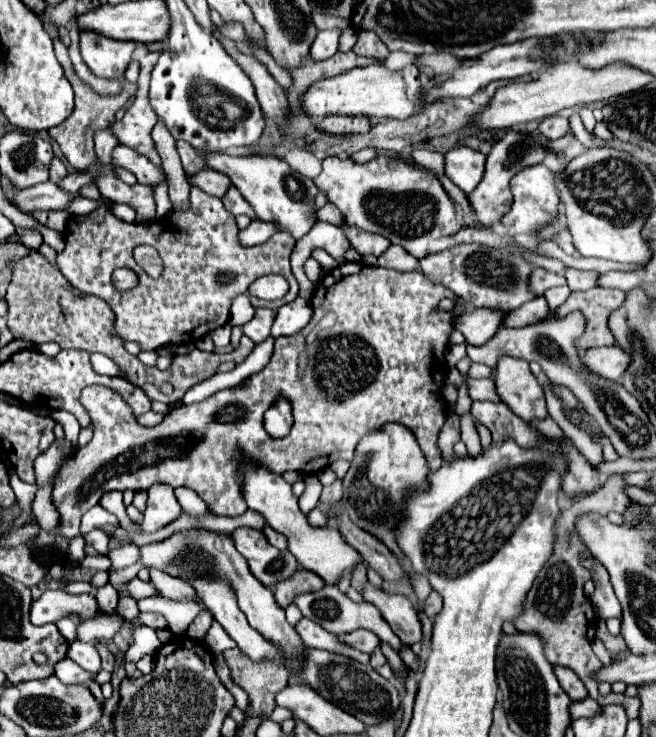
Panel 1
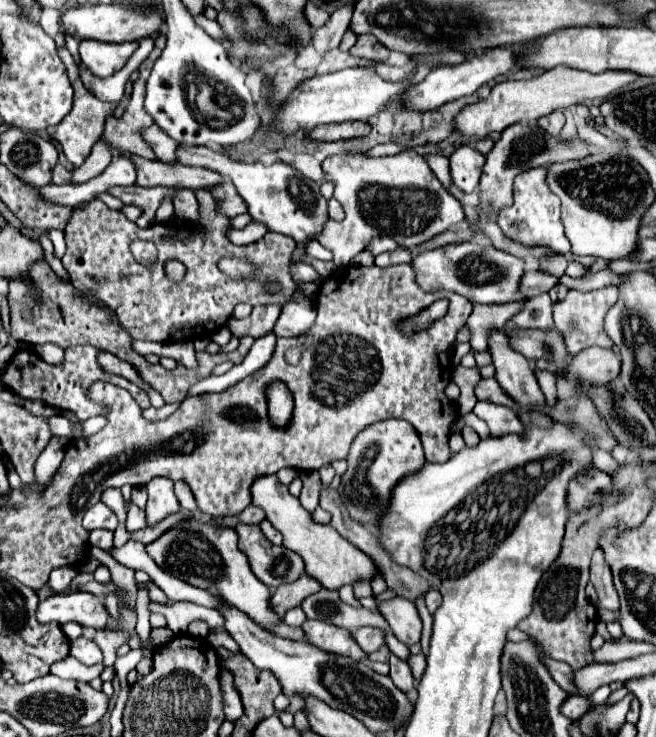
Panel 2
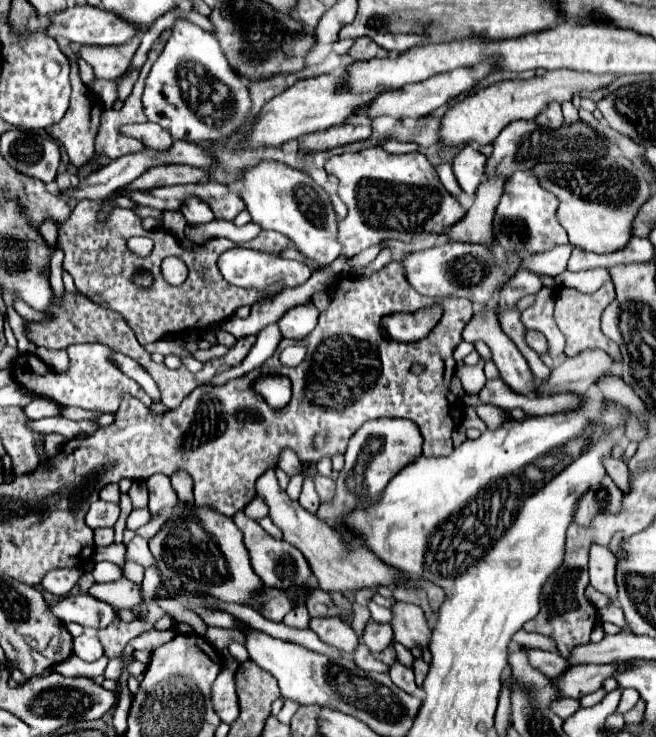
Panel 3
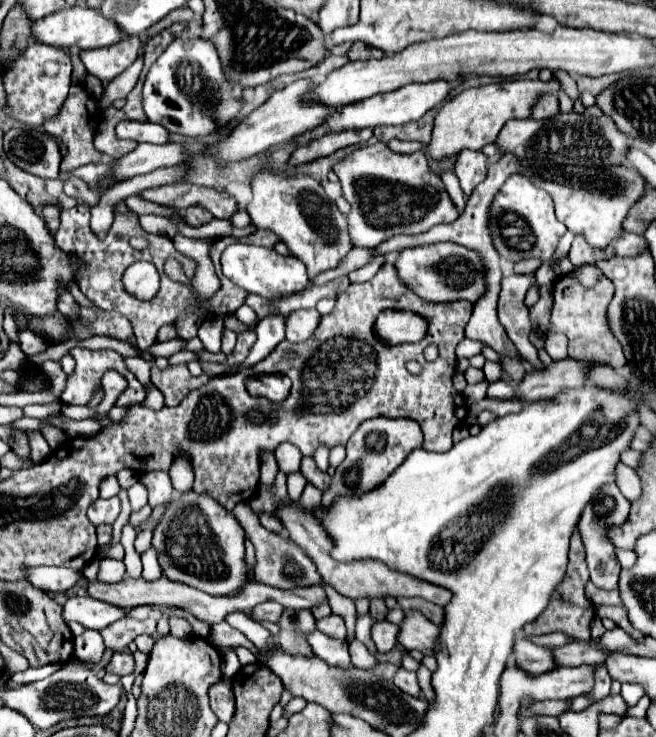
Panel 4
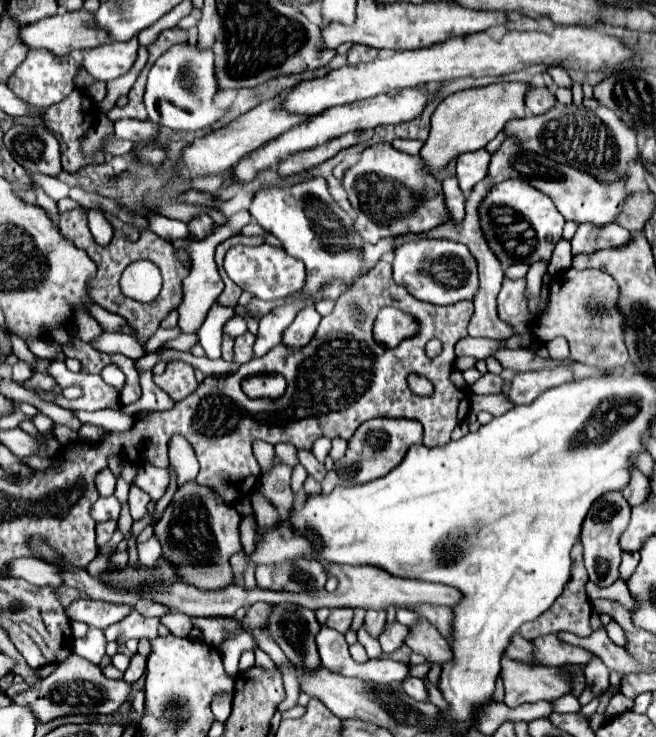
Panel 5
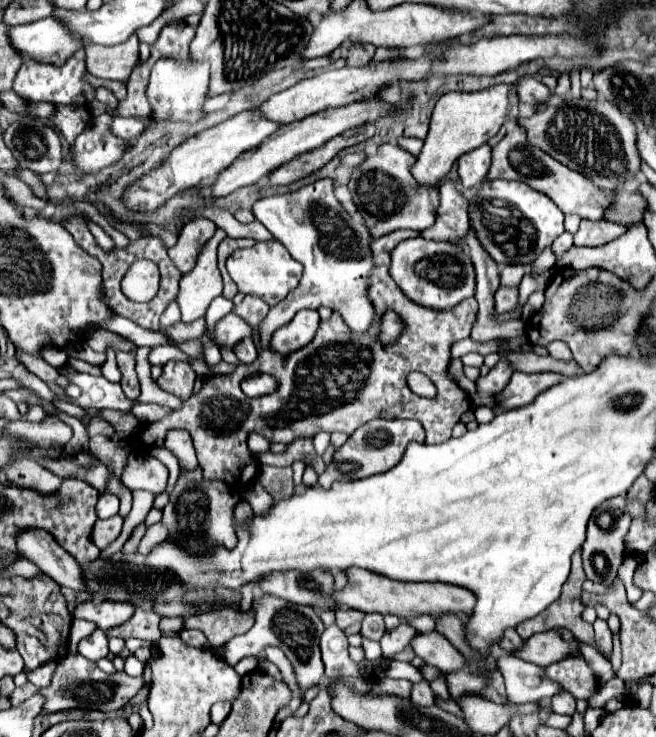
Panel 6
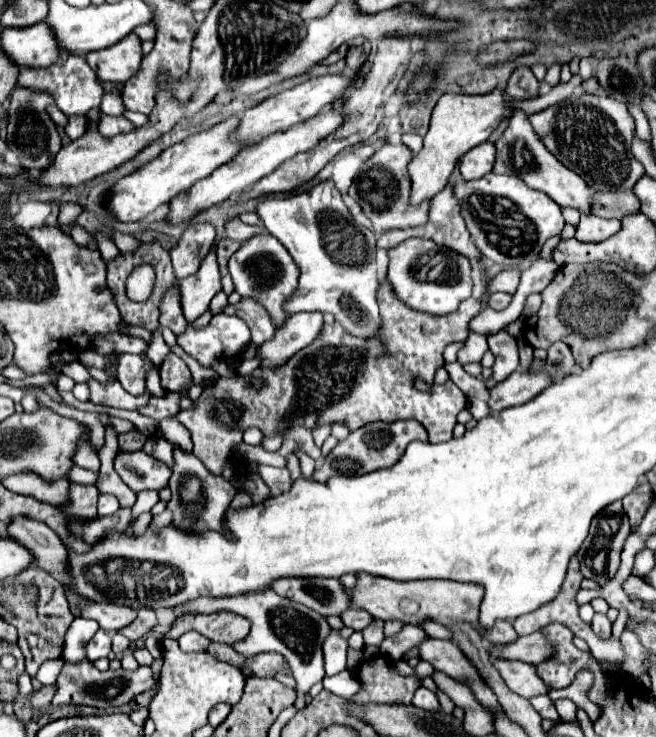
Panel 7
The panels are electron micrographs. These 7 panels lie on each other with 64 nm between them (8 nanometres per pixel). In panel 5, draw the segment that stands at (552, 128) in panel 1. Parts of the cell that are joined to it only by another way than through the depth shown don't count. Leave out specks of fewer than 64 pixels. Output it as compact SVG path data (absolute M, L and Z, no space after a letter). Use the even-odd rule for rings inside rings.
M530 86L528 94L526 94L526 106L536 116L548 112L554 106L554 102L556 102L556 98L546 86Z

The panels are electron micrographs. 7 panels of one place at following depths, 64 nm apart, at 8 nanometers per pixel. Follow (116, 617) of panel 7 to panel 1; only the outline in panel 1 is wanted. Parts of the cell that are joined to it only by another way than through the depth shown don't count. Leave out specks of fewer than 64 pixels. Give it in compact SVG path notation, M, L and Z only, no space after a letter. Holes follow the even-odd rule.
M46 590L38 600L34 600L30 610L30 620L36 626L56 622L60 618L76 616L78 620L90 620L100 616L98 602L92 594L70 594L64 590Z

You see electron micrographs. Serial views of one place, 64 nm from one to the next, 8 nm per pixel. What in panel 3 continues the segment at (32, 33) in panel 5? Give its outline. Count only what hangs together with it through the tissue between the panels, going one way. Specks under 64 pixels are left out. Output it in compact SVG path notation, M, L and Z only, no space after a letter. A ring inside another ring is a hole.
M72 6L66 8L62 12L56 12L50 18L50 24L46 28L46 36L54 36L56 38L66 38L68 42L78 42L84 46L110 46L110 44L124 44L128 40L132 40L138 34L138 28L132 24L126 24L124 20L120 20L116 14L106 12L102 8L94 8L94 6Z

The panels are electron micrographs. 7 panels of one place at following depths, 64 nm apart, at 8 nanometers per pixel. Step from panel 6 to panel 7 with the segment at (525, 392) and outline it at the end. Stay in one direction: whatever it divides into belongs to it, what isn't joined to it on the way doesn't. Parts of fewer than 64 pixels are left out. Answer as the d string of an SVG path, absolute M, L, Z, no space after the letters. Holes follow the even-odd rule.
M512 372L504 384L496 384L496 388L490 390L490 412L500 412L510 406L524 404L532 400L536 394L540 394L544 388L550 386L550 378L544 372Z

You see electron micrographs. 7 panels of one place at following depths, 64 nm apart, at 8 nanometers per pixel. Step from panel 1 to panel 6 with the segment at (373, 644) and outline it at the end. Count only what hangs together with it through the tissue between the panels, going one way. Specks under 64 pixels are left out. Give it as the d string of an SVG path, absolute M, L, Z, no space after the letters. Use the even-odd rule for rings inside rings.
M402 622L396 630L392 632L386 632L380 640L380 646L382 646L382 656L386 660L392 660L398 652L402 652L406 646L410 646L412 638L418 636L418 630L412 628L408 622Z

